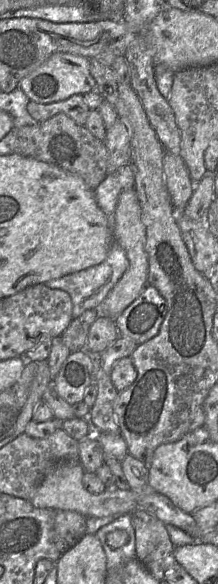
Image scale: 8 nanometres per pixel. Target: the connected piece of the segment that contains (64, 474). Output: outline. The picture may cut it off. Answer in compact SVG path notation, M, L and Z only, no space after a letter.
M67 460L53 468L39 486L35 496L30 500L36 508L53 508L80 513L86 518L120 516L131 514L138 508L138 495L129 490L107 488L101 494L91 494L83 486L84 469L79 460Z

